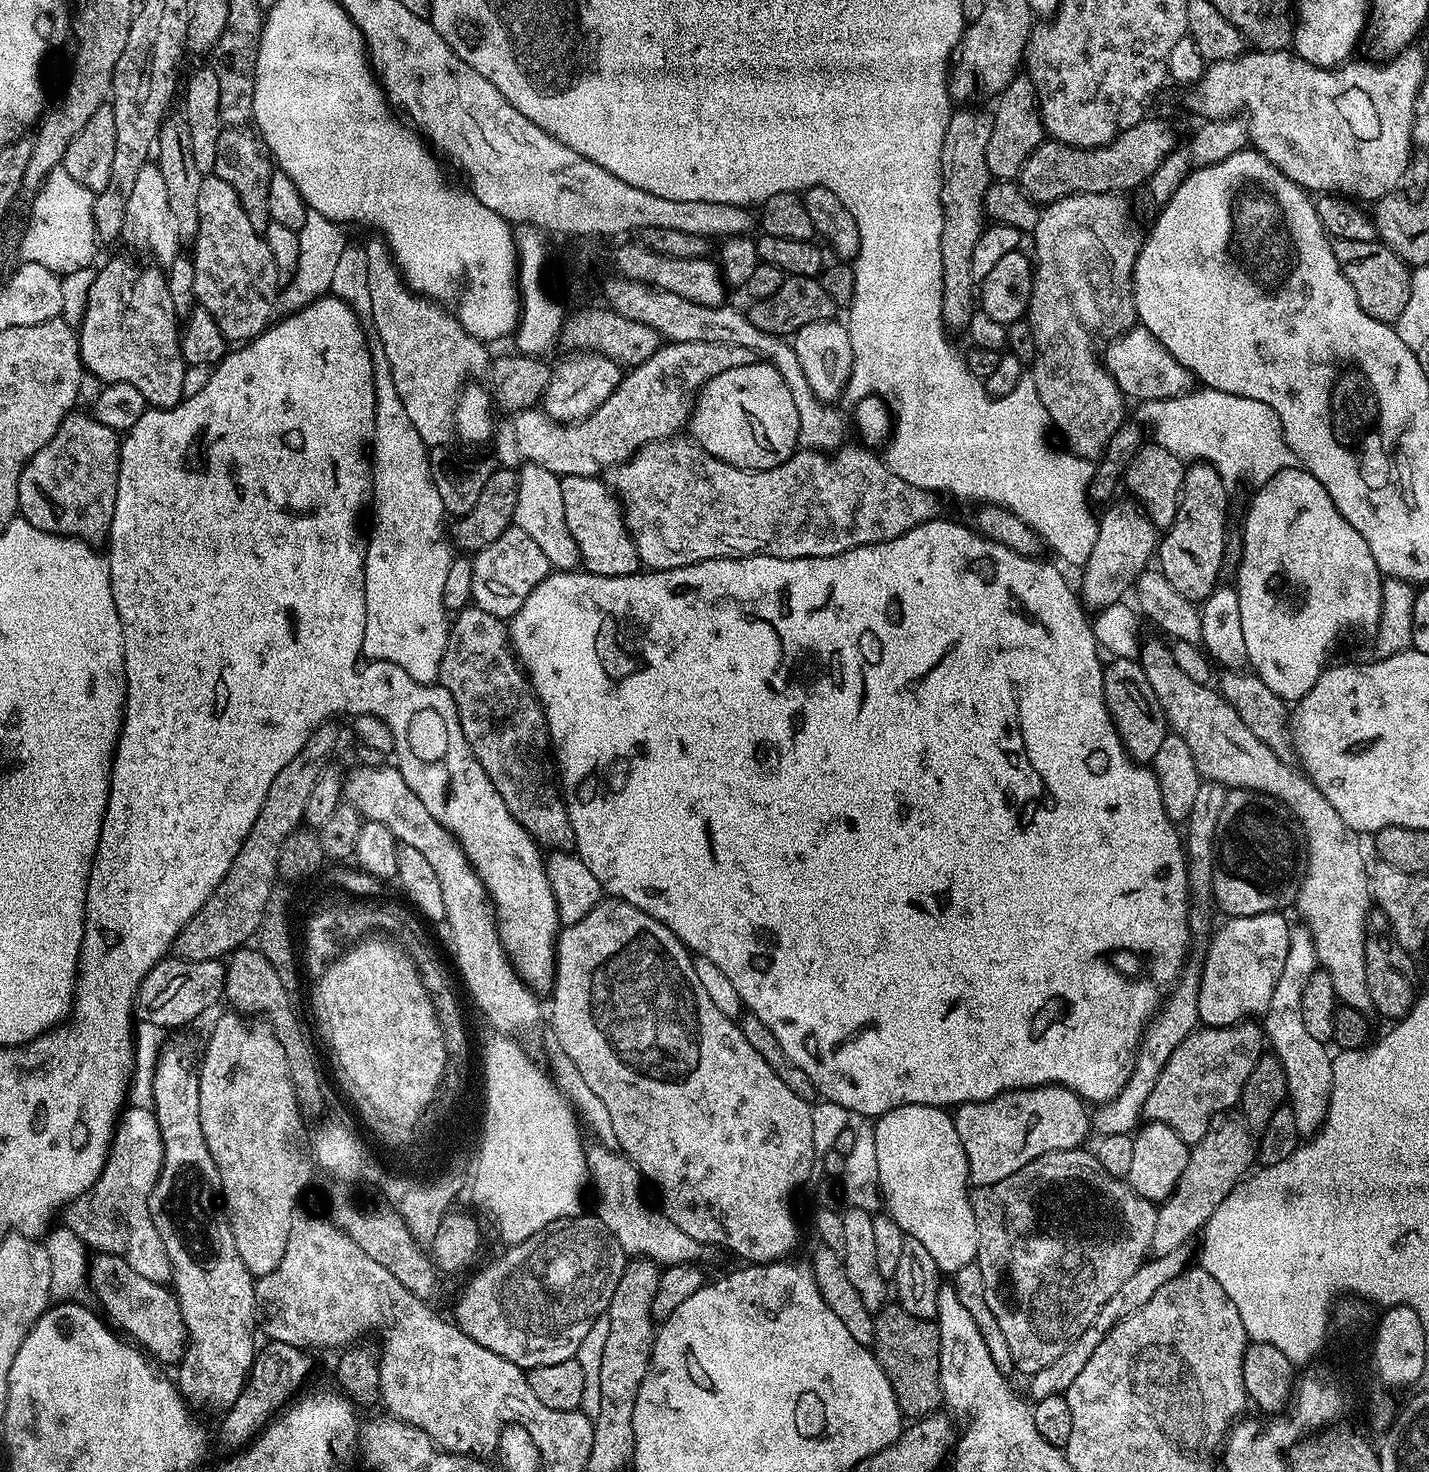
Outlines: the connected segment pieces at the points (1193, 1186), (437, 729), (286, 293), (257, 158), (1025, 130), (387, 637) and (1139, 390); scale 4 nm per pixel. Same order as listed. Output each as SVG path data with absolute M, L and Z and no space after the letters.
M1240 1122L1219 1124L1209 1130L1197 1144L1191 1145L1182 1178L1178 1178L1175 1190L1157 1207L1150 1249L1152 1256L1171 1254L1172 1251L1185 1247L1189 1243L1187 1240L1195 1232L1197 1235L1208 1223L1214 1210L1222 1206L1226 1194L1230 1194L1230 1190L1234 1190L1234 1186L1253 1167L1254 1140L1248 1128Z
M458 710L432 712L432 720L416 720L416 712L412 712L412 720L408 720L408 724L412 724L408 732L416 732L416 728L424 732L428 724L432 724L432 732L424 732L424 740L420 740L420 748L416 748L416 740L412 740L412 756L408 756L404 748L400 748L400 753L394 756L395 767L399 768L406 778L406 786L410 786L410 790L418 794L423 804L428 805L430 815L452 833L452 837L458 841L466 858L471 862L472 869L483 882L488 896L492 899L492 906L496 910L496 929L500 935L500 944L520 979L537 994L551 993L552 984L556 981L556 937L562 925L558 918L554 890L550 886L546 860L540 845L518 823L514 814L506 810L506 802L502 802L502 794L494 790L494 782L490 782L478 758L474 758L466 742L466 734L462 734Z
M309 209L306 222L297 232L299 238L298 262L289 277L288 286L285 289L283 287L277 293L273 308L275 313L282 312L283 317L292 316L331 291L335 269L338 267L344 249L348 246L344 232L345 229L337 222Z
M251 123L248 124L221 127L218 134L218 154L214 158L216 167L214 175L222 178L222 182L234 186L234 194L238 194L238 202L242 210L246 210L246 218L250 218L250 226L254 226L254 230L262 234L270 223L268 199L274 161L263 136Z
M1017 74L1006 86L1006 90L1000 93L995 104L996 112L994 111L994 115L992 116L992 133L990 134L990 142L988 143L986 152L988 168L996 180L1015 181L1017 177L1019 177L1028 155L1033 152L1039 144L1045 143L1046 140L1044 122L1040 117L1040 102L1036 98L1036 88L1032 84L1031 78L1029 78L1027 74Z
M375 334L368 336L368 351L372 353L372 377L374 378L374 386L376 387L376 417L374 418L374 430L372 431L372 442L370 445L370 459L372 461L372 499L370 501L370 512L372 508L372 533L367 533L366 547L364 549L364 589L366 590L366 634L364 635L363 655L371 660L381 660L382 662L396 663L403 670L420 683L435 685L440 675L440 663L442 662L442 654L446 650L446 642L448 641L448 630L450 627L449 613L444 611L444 603L442 602L442 586L446 583L446 573L450 571L450 566L454 559L454 548L450 543L449 537L446 535L446 528L440 523L446 519L446 513L442 506L442 498L438 498L438 486L434 486L434 478L430 474L430 462L428 461L428 445L422 442L422 438L418 438L418 430L414 430L414 422L410 422L410 417L406 414L406 406L402 406L402 398L398 398L398 390L394 390L394 378L390 374L390 362L386 362L386 350L382 350L382 338L378 338Z
M1143 326L1132 328L1109 344L1112 345L1106 354L1104 353L1102 360L1108 372L1115 377L1116 384L1125 397L1132 399L1133 396L1134 399L1140 400L1139 402L1147 402L1178 398L1193 391L1192 373L1188 372L1186 366L1182 366L1182 362L1178 362L1178 358L1174 358L1174 354L1170 354L1170 350L1166 350L1166 346L1162 346L1162 342L1158 342L1158 338L1154 338L1154 334L1150 334L1150 330Z

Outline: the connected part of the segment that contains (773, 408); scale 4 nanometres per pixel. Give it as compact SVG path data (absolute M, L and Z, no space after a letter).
M767 362L738 366L707 380L694 401L691 428L691 439L701 444L710 455L736 468L746 468L749 472L770 470L789 460L798 448L798 409L791 398L790 386L786 386L778 369Z

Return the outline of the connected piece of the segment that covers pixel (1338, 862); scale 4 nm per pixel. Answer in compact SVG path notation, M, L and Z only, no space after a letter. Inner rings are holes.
M1152 640L1143 645L1138 657L1142 670L1146 674L1146 682L1154 689L1154 698L1162 706L1165 718L1168 719L1169 729L1190 746L1190 754L1194 754L1194 762L1198 766L1204 780L1212 780L1216 784L1223 784L1225 788L1245 788L1251 792L1265 792L1279 800L1296 818L1296 823L1302 829L1303 839L1306 841L1306 871L1300 882L1300 892L1296 895L1295 911L1300 911L1303 927L1312 936L1316 951L1317 965L1326 974L1330 974L1330 982L1336 991L1337 1001L1346 1007L1353 1007L1363 1014L1373 1011L1370 998L1370 986L1366 986L1366 950L1364 936L1368 932L1368 914L1374 901L1368 886L1369 865L1364 865L1364 852L1360 849L1361 837L1342 818L1338 818L1338 810L1326 802L1326 798L1313 786L1311 780L1303 771L1291 768L1283 759L1281 753L1276 752L1266 742L1262 742L1242 722L1238 711L1222 696L1215 687L1205 686L1194 682L1178 666L1172 657L1172 649L1166 643L1159 644Z

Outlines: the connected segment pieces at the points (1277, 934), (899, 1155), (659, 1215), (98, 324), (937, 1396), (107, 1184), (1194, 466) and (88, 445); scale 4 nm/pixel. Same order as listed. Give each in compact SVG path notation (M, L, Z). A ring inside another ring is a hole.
M1267 912L1257 916L1233 916L1225 919L1224 925L1216 932L1216 937L1208 944L1208 953L1204 956L1198 990L1198 1014L1200 1024L1209 1028L1225 1028L1231 1024L1247 1021L1248 1016L1259 1017L1270 1006L1270 997L1274 995L1274 986L1286 966L1286 950L1290 950L1290 923L1287 915L1280 912Z
M907 1104L877 1117L873 1128L881 1197L887 1215L894 1218L909 1239L920 1242L929 1251L941 1273L952 1276L963 1266L975 1263L979 1235L970 1195L969 1160L953 1115L928 1104Z
M596 1148L587 1153L591 1183L596 1183L595 1215L608 1227L610 1234L622 1246L629 1257L643 1258L657 1266L670 1264L690 1264L699 1261L706 1252L705 1245L698 1243L690 1234L678 1230L674 1222L663 1211L651 1208L640 1193L642 1177L631 1160L619 1151Z
M108 260L99 265L84 317L78 325L80 363L102 382L119 381L134 386L142 394L145 405L153 409L175 408L186 396L184 373L186 365L180 350L181 325L174 312L173 299L167 289L167 275L152 266L144 271L134 268L128 260Z
M885 1306L875 1318L870 1347L894 1390L901 1413L912 1416L908 1418L933 1415L944 1398L940 1389L940 1330L935 1319L923 1320L899 1306Z
M129 1107L116 1125L102 1174L90 1190L63 1209L62 1220L64 1216L63 1223L74 1230L77 1238L89 1249L96 1248L92 1250L122 1258L130 1270L138 1270L142 1278L167 1285L172 1263L148 1209L148 1193L159 1181L163 1164L164 1147L155 1112Z
M1189 463L1184 470L1184 487L1180 490L1180 505L1176 520L1163 533L1158 544L1159 571L1163 572L1164 577L1170 582L1170 586L1174 586L1174 590L1178 590L1178 594L1182 594L1193 602L1207 600L1208 595L1215 592L1221 583L1220 568L1225 567L1224 550L1226 537L1230 532L1228 529L1228 492L1230 492L1229 485L1225 484L1223 478L1218 474L1218 470L1211 464Z
M73 410L69 412L67 418L58 426L58 430L54 434L54 438L50 438L50 442L46 442L46 446L42 446L42 450L38 450L38 454L34 454L34 458L30 458L24 465L20 481L18 482L18 502L20 503L19 515L22 517L23 523L34 526L37 532L52 532L55 536L61 538L71 538L74 540L82 540L85 545L97 546L103 545L108 539L108 531L112 525L114 518L114 502L116 501L116 491L118 490L118 466L120 465L120 442L121 437L111 428L102 422L98 422L95 415L88 416L84 410Z

